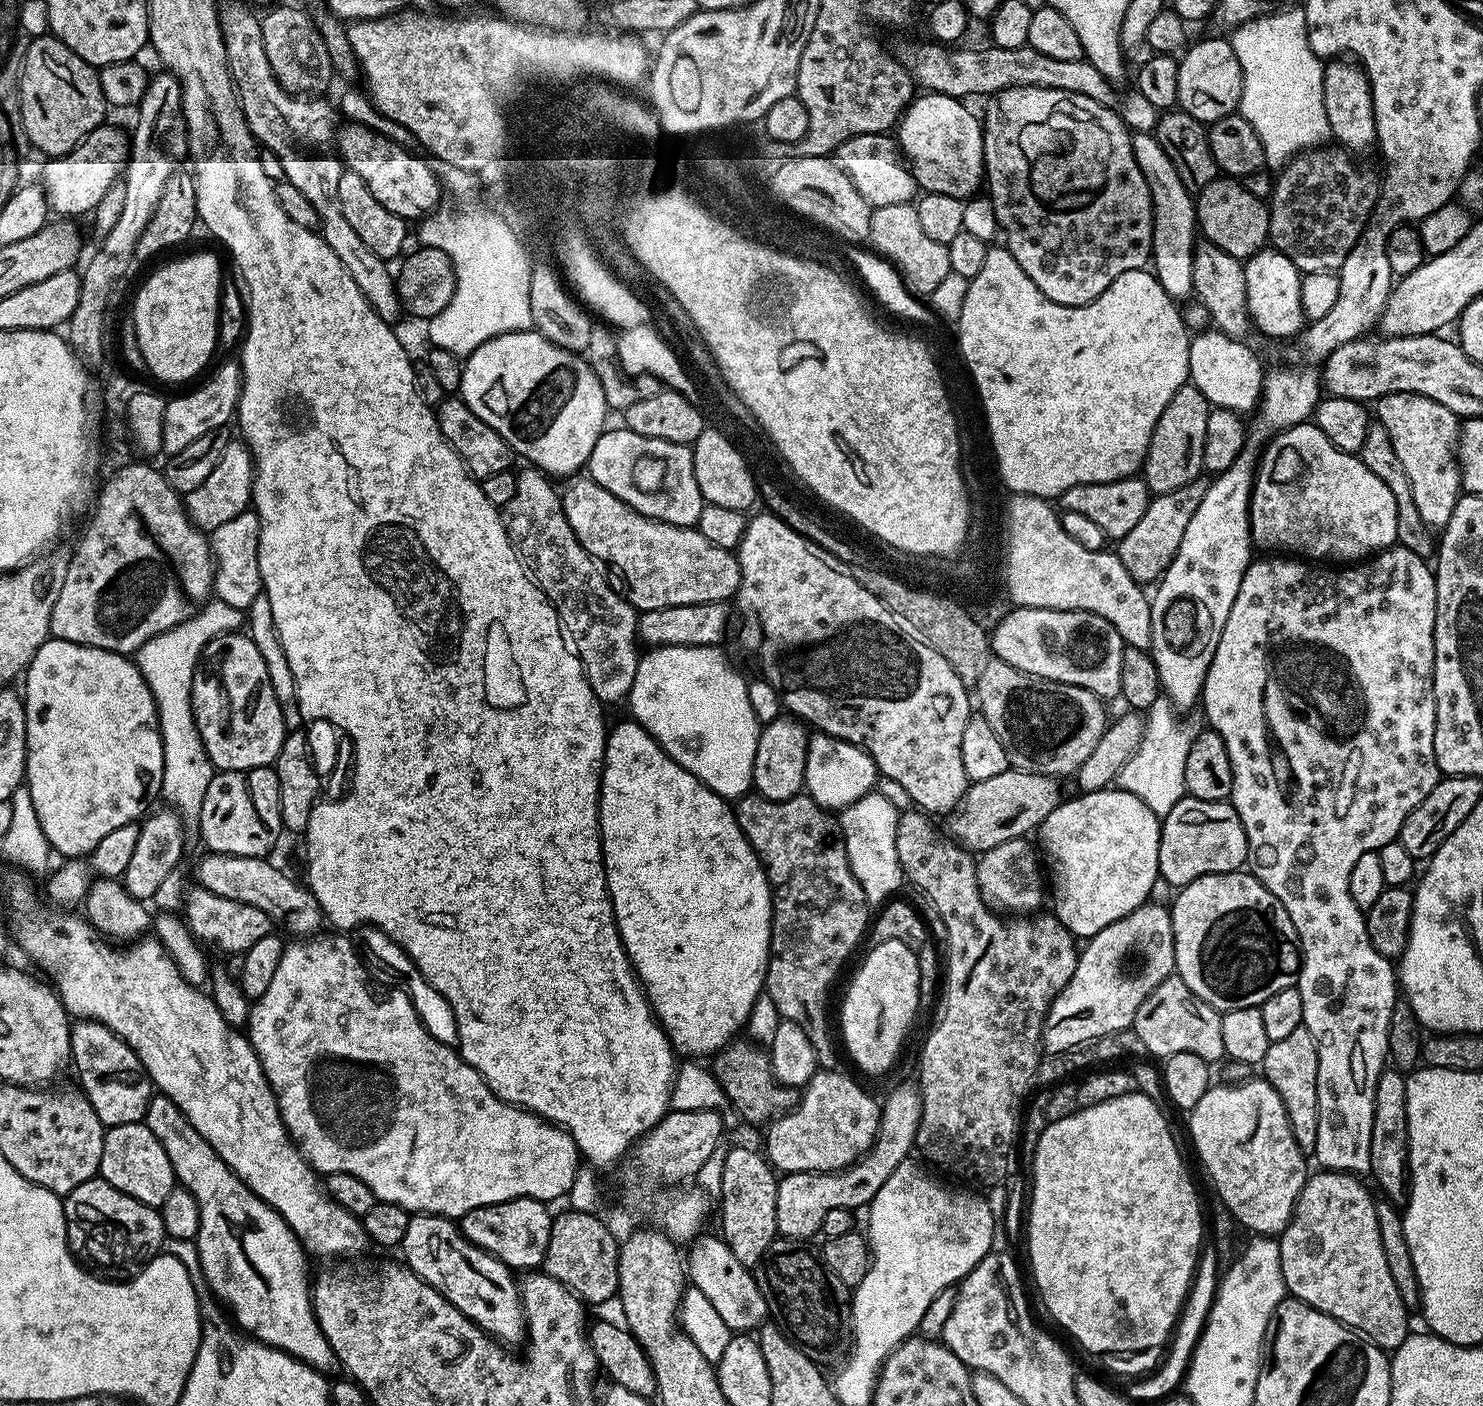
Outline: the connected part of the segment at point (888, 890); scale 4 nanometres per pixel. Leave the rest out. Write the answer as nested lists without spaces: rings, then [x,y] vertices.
[[[878,791],[866,793],[858,802],[839,809],[838,819],[840,829],[846,842],[846,854],[850,862],[850,870],[854,878],[862,886],[869,905],[880,906],[893,899],[900,887],[905,887],[906,877],[902,866],[898,862],[898,818],[901,809],[894,806],[894,802],[882,798]]]

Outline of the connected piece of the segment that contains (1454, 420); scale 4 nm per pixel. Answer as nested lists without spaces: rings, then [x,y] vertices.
[[[1413,392],[1390,394],[1375,401],[1374,416],[1379,424],[1386,426],[1386,434],[1394,446],[1394,454],[1398,454],[1398,462],[1412,487],[1412,501],[1414,506],[1418,506],[1418,514],[1422,518],[1422,522],[1427,524],[1429,529],[1443,530],[1446,522],[1450,522],[1450,514],[1462,495],[1458,459],[1461,421],[1450,410],[1446,410],[1446,406],[1442,406],[1442,402],[1434,402],[1430,398]]]

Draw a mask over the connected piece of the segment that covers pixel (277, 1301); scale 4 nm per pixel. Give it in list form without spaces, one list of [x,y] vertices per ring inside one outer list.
[[[153,1095],[142,1123],[150,1130],[150,1134],[154,1134],[154,1138],[158,1138],[158,1142],[162,1142],[162,1150],[166,1150],[166,1158],[170,1158],[170,1166],[179,1187],[190,1190],[190,1194],[194,1194],[198,1202],[200,1221],[194,1243],[198,1250],[202,1274],[212,1295],[221,1305],[226,1306],[231,1319],[247,1335],[290,1354],[322,1373],[331,1373],[331,1368],[337,1367],[336,1355],[334,1350],[330,1350],[330,1342],[326,1342],[326,1338],[321,1334],[312,1309],[310,1276],[308,1280],[310,1260],[296,1237],[296,1232],[290,1230],[286,1221],[266,1202],[262,1202],[258,1194],[251,1192],[234,1174],[234,1170],[226,1166],[226,1162],[222,1162],[210,1142],[206,1142],[206,1138],[202,1138],[202,1134],[198,1134],[198,1130],[190,1126],[182,1110],[178,1110],[178,1106],[170,1102],[170,1098]]]

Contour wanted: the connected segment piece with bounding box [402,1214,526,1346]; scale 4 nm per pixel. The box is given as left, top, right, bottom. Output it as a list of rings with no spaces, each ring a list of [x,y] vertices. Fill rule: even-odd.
[[[416,1214],[409,1219],[406,1226],[406,1238],[402,1245],[403,1263],[418,1274],[434,1290],[438,1290],[452,1303],[466,1318],[475,1322],[483,1332],[487,1332],[493,1340],[504,1346],[513,1346],[525,1339],[526,1325],[524,1323],[524,1308],[520,1305],[520,1290],[518,1280],[513,1269],[509,1268],[496,1256],[490,1255],[486,1250],[474,1246],[460,1233],[457,1221],[447,1216],[429,1216],[427,1214]]]

